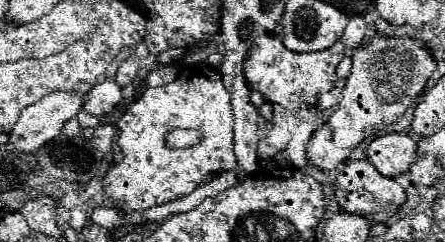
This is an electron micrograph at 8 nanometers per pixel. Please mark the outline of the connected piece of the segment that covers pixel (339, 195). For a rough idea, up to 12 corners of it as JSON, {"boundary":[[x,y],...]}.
{"boundary":[[365,159],[343,165],[333,191],[343,211],[377,221],[405,201],[395,179]]}

